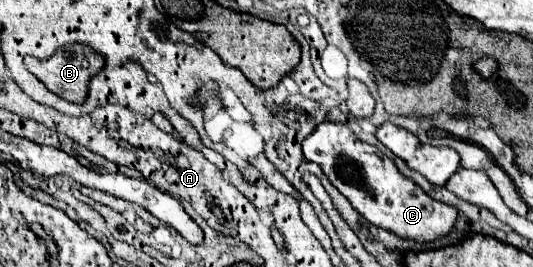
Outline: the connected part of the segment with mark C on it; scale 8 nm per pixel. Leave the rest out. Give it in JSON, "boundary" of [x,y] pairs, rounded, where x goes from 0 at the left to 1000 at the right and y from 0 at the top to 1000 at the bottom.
{"boundary":[[[615,453],[593,476],[593,491],[570,521],[567,566],[578,603],[597,610],[612,640],[612,663],[623,678],[623,693],[683,820],[705,850],[735,865],[754,895],[807,910],[841,880],[859,828],[863,790],[856,775],[799,730],[788,693],[747,640],[732,588],[724,588],[709,551],[664,513],[664,498],[642,461]]]}

